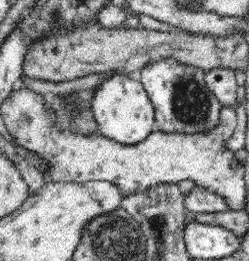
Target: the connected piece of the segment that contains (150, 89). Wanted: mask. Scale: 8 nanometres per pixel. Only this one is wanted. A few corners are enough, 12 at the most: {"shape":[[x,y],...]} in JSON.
{"shape":[[176,58],[137,73],[163,132],[207,132],[221,103]]}

